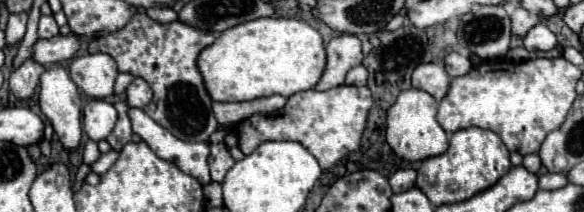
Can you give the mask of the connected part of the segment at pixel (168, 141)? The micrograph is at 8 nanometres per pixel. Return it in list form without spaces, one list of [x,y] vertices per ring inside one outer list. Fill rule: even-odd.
[[[128,107],[128,117],[132,121],[132,131],[142,137],[160,159],[178,163],[178,167],[198,179],[202,185],[210,183],[208,175],[208,145],[206,143],[184,143],[176,139],[168,129],[160,127],[156,121],[152,121],[142,109]]]

